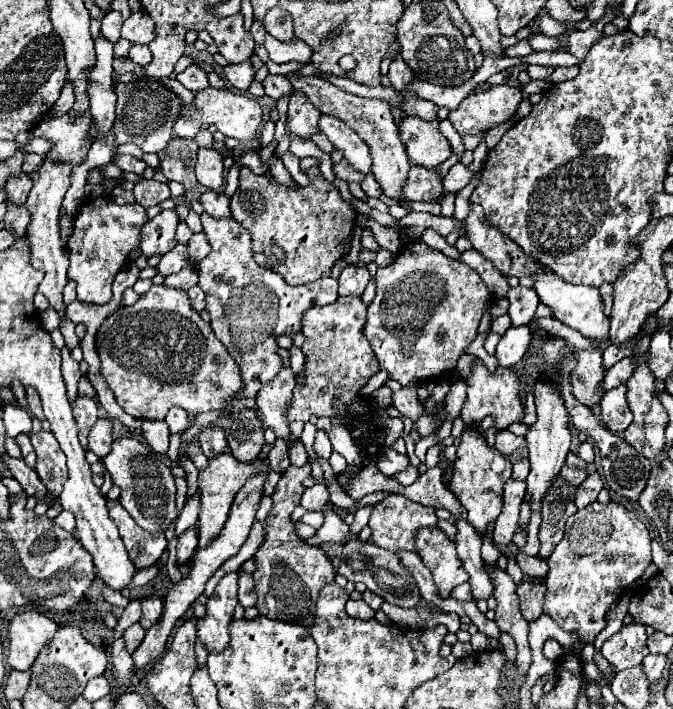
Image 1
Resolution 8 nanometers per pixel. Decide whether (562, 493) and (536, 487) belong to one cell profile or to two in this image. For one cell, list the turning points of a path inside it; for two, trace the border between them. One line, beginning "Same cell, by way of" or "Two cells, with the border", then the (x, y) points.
Two cells, with the border (542, 545), (542, 542), (539, 540), (539, 528), (542, 524), (543, 504), (546, 501), (546, 495), (550, 493), (554, 485), (555, 478), (558, 476)

